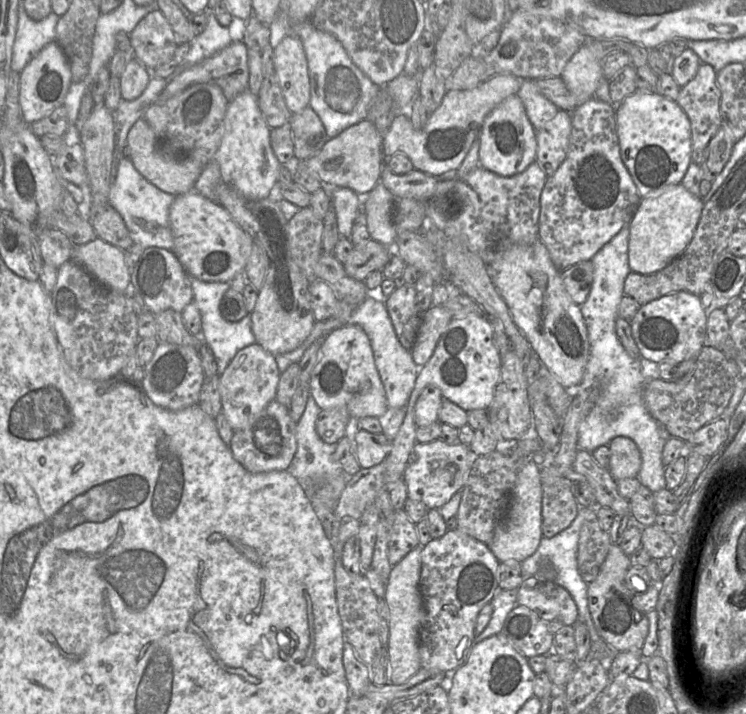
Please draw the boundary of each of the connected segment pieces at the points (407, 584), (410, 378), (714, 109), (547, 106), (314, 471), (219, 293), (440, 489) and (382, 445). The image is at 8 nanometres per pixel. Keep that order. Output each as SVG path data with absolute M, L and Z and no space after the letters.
M417 546L410 551L392 570L386 583L385 601L389 608L390 682L394 685L406 683L421 668L419 637L424 622L424 605L420 591L422 549Z
M367 297L354 309L349 319L329 318L324 321L316 321L309 336L303 342L308 349L317 340L323 340L332 330L344 324L356 324L360 326L369 337L375 366L380 375L388 406L390 408L405 407L414 389L419 367L415 364L412 354L405 349L396 335L394 326L383 301Z
M701 63L694 78L681 88L676 102L690 120L692 132L692 162L700 165L709 142L722 125L721 91L717 84L717 71L711 65Z
M522 79L517 95L524 105L531 125L536 131L551 120L559 110L555 104L543 96L532 79Z
M310 394L305 410L296 424L297 450L289 471L295 478L310 478L328 483L330 478L348 476L335 458L337 443L325 443L316 432L321 408Z
M191 277L191 285L193 301L201 314L201 337L212 350L217 363L217 374L221 376L239 350L256 343L255 336L252 332L251 316L247 314L237 322L230 322L223 318L220 311L220 303L223 295L230 288L230 282L205 282Z
M441 439L427 443L416 443L403 474L408 498L421 501L428 509L441 508L452 496L461 491L469 474L469 446L448 444Z
M356 429L352 433L357 459L361 468L370 468L383 462L392 448L392 442L383 433Z

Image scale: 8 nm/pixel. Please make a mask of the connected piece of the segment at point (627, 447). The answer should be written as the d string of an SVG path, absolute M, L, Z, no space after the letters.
M625 436L614 437L609 443L608 470L615 480L635 478L640 471L640 451L633 440Z

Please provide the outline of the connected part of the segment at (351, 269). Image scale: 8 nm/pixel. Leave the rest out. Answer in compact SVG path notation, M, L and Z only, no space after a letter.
M373 239L354 245L353 250L343 263L345 272L349 277L363 281L370 272L382 271L392 250L393 248L386 247Z

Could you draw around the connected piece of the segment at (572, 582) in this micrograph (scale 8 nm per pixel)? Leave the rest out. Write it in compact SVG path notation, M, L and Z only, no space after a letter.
M579 507L577 516L569 527L567 527L554 537L551 538L542 537L539 546L537 550L534 552L534 554L532 554L531 556L529 556L528 558L526 558L524 561L521 562L521 571L523 575L523 580L525 578L534 577L540 571L542 565L547 563L554 573L553 581L556 584L564 587L573 597L578 609L578 621L584 623L587 626L591 638L591 644L594 644L600 642L600 640L603 639L598 634L597 629L592 620L588 606L588 596L587 596L588 583L586 583L582 579L577 564L577 551L580 530L585 519L588 516L588 511L590 511L590 509L595 508Z

